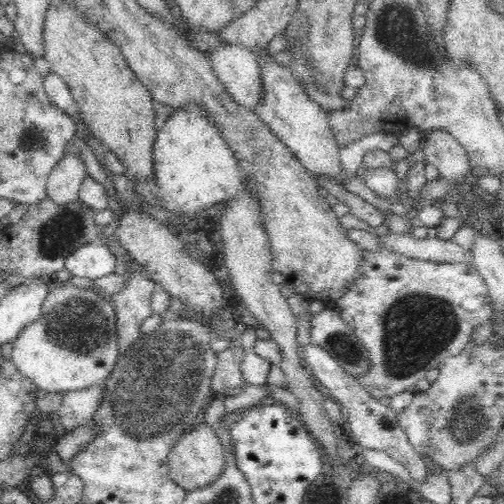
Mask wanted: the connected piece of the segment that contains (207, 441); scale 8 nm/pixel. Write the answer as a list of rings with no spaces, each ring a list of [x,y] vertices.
[[[205,421],[184,432],[167,456],[170,478],[187,492],[202,489],[212,484],[212,481],[218,480],[218,477],[224,472],[225,464],[226,460],[218,431],[216,427],[210,426]]]

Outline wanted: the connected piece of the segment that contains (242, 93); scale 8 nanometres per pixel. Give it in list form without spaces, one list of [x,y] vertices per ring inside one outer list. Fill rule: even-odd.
[[[221,44],[209,53],[211,67],[224,90],[241,107],[254,111],[263,95],[257,53],[239,44]]]

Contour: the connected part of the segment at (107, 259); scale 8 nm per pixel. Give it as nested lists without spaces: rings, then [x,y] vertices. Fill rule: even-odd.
[[[100,241],[84,244],[68,257],[64,260],[64,268],[72,277],[100,279],[113,274],[116,269],[114,255]]]

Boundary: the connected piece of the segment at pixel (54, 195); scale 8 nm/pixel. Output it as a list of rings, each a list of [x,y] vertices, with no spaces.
[[[67,150],[48,176],[47,198],[63,206],[74,202],[78,199],[80,184],[87,175],[86,166],[80,155]]]

